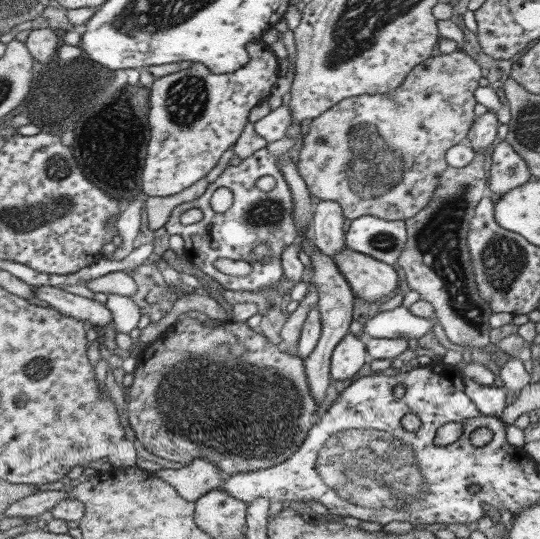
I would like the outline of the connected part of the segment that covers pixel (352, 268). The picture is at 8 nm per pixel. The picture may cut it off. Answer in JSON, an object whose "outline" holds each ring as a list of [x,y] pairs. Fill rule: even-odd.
{"outline":[[[346,247],[334,254],[333,258],[333,264],[352,289],[354,296],[366,302],[378,302],[382,296],[396,288],[398,276],[392,266],[384,262],[352,252]]]}

